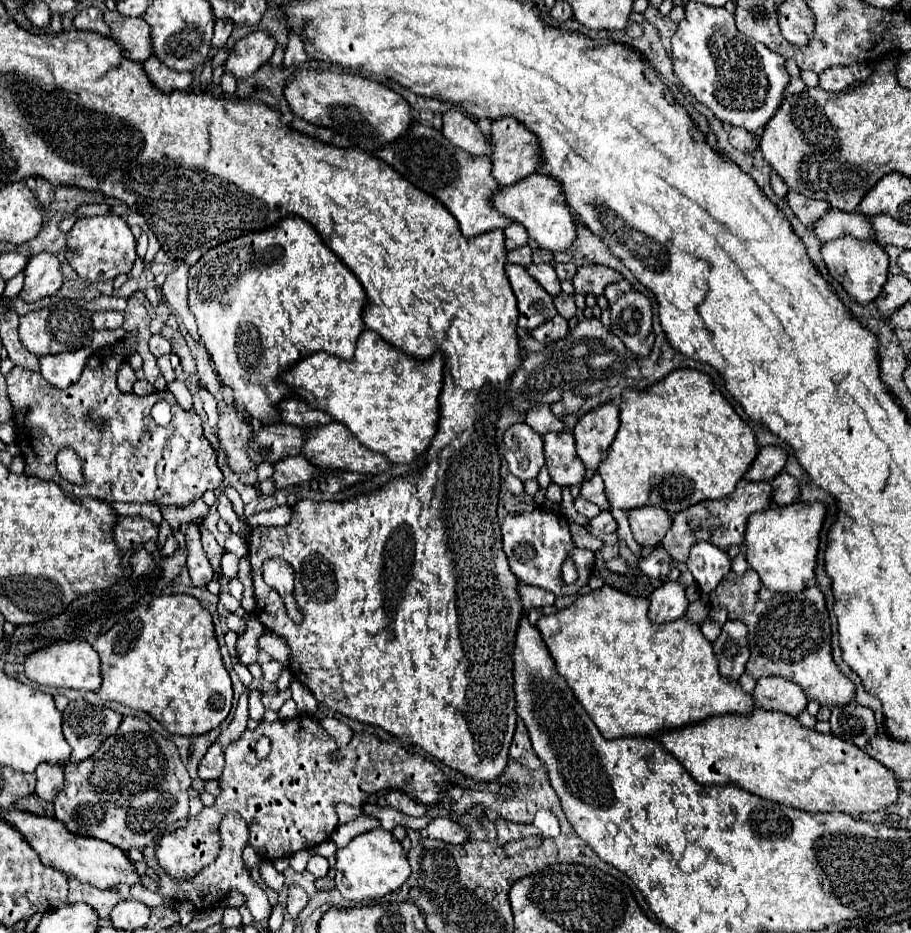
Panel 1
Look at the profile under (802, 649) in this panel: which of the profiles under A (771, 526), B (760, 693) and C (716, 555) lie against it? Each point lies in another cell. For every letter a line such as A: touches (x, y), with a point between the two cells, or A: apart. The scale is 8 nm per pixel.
A: touches (773, 590)
B: touches (788, 678)
C: touches (719, 582)

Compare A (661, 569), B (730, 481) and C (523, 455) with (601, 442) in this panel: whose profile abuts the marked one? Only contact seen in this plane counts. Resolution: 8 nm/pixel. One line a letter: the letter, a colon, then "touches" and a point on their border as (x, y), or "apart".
A: apart
B: touches (614, 437)
C: apart

